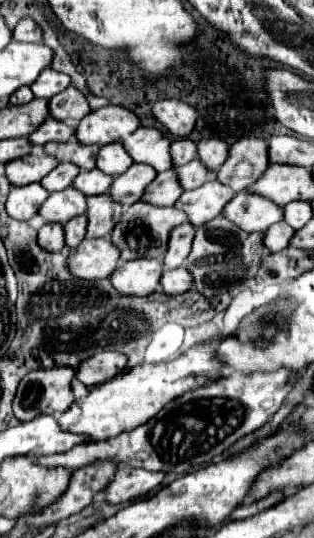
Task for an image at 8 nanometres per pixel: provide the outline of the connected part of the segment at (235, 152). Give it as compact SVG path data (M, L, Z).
M241 137L229 147L229 159L217 169L217 181L241 193L269 167L267 143L257 137Z

